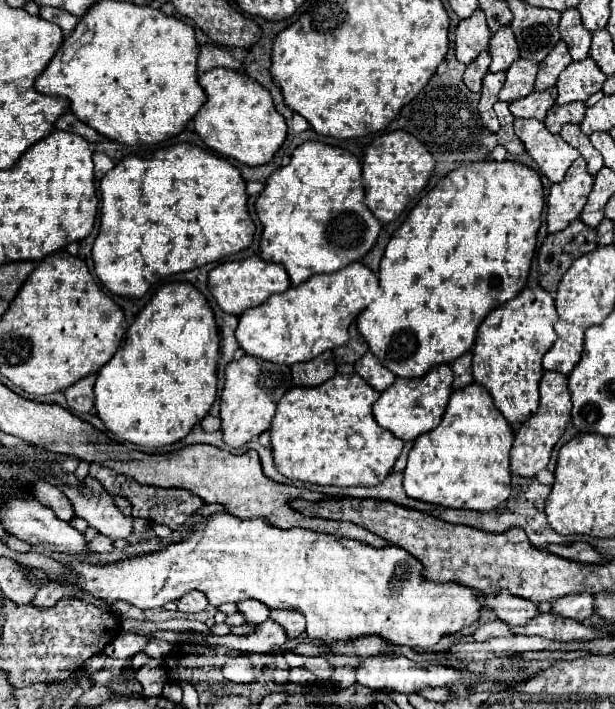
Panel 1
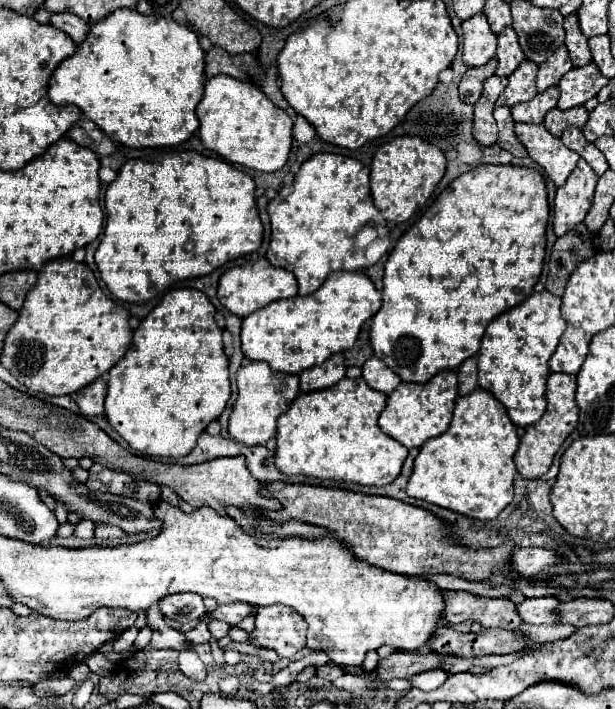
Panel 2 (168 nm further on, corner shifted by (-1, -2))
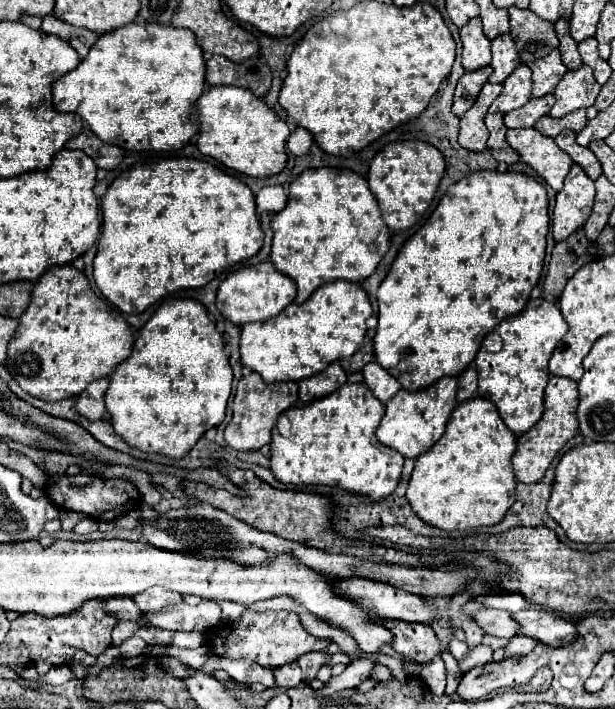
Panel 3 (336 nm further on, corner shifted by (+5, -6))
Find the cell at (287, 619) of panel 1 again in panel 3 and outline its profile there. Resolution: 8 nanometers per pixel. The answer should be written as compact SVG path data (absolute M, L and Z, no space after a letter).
M245 611L243 617L237 623L231 625L219 625L213 631L205 633L207 645L213 647L215 655L229 657L229 659L249 659L263 667L281 667L287 663L293 663L299 655L311 653L311 651L323 651L331 641L329 639L317 639L311 633L305 631L301 625L301 619L293 611Z

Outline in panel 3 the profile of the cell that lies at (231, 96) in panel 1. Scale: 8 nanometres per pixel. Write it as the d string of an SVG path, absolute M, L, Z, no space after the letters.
M221 85L209 87L193 109L193 121L199 127L197 147L203 155L221 161L225 167L249 175L249 177L269 177L283 171L287 153L285 143L289 137L289 127L283 119L271 111L263 99L255 97L249 89Z

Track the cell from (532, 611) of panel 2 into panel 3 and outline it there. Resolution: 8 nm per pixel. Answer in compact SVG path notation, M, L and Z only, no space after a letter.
M481 609L473 613L473 619L479 623L479 627L495 637L511 639L517 633L517 623L513 623L513 617L509 611L501 609Z

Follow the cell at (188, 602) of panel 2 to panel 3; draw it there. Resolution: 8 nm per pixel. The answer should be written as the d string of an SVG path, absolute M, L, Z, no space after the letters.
M153 587L141 595L135 595L133 601L137 603L137 607L141 611L157 611L157 609L163 609L167 605L177 605L177 603L183 603L183 597L177 595L177 593L169 593L161 587Z

